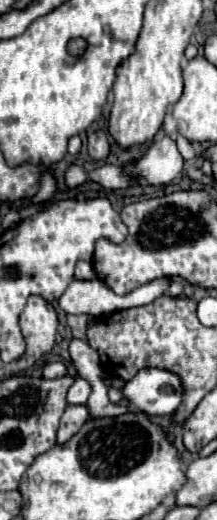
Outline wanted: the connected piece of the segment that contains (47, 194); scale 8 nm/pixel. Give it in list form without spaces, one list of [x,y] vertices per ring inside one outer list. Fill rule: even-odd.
[[[47,174],[47,176],[41,180],[41,186],[39,186],[37,194],[35,194],[31,200],[33,200],[35,204],[41,204],[41,202],[51,200],[55,194],[57,194],[57,182],[55,182],[55,178],[53,178],[51,174]]]

